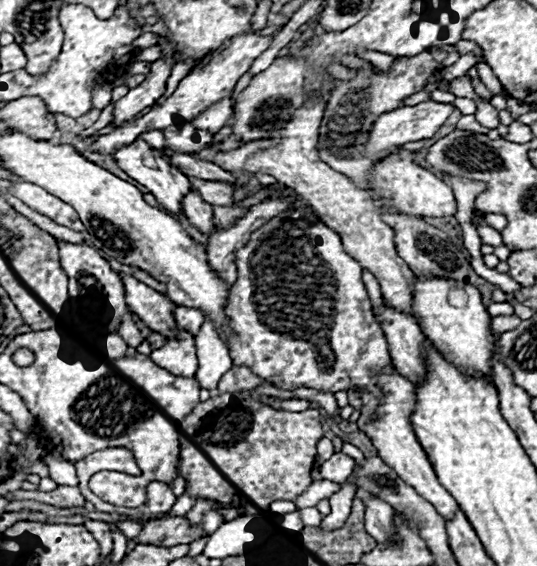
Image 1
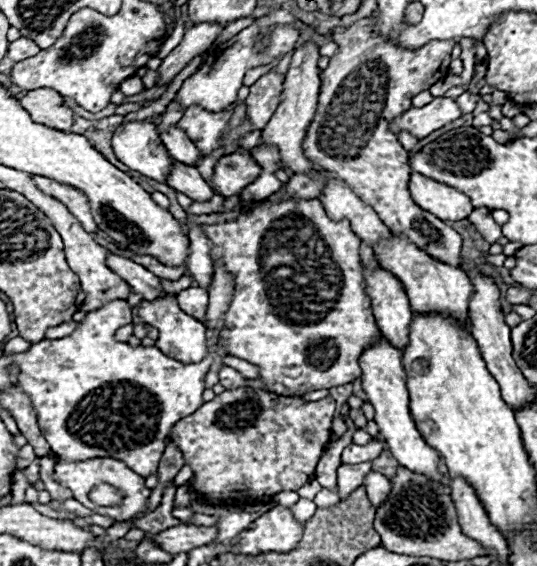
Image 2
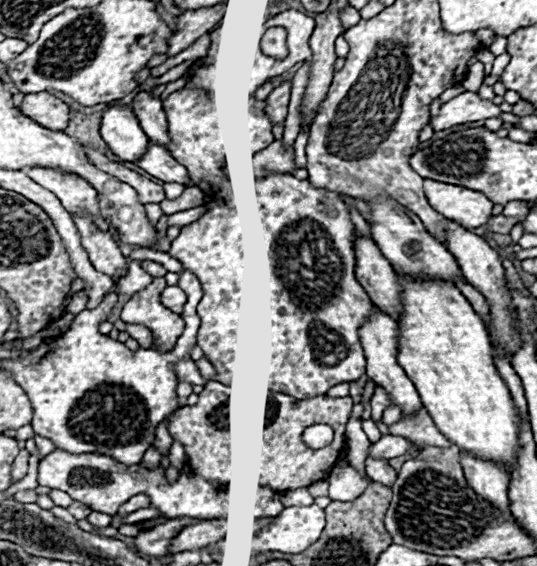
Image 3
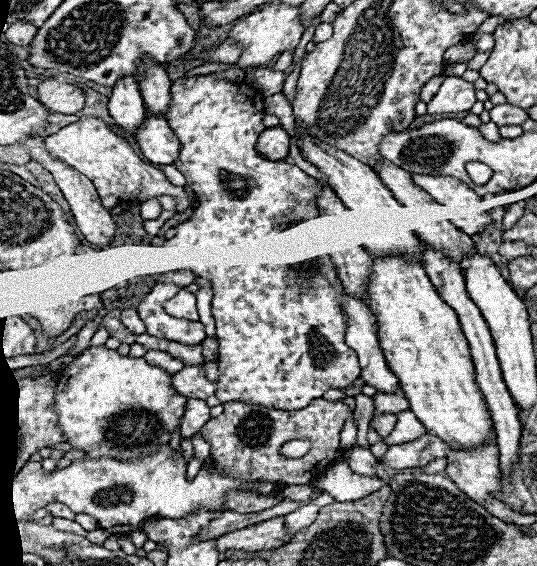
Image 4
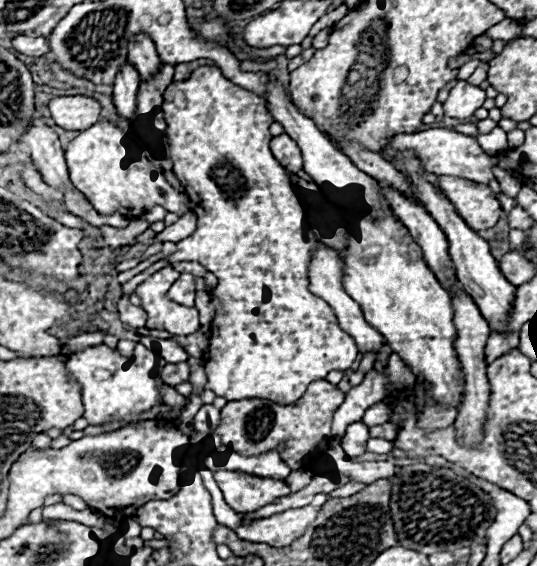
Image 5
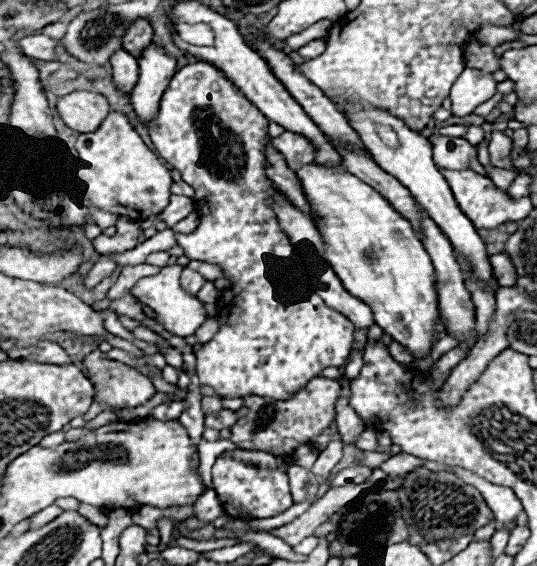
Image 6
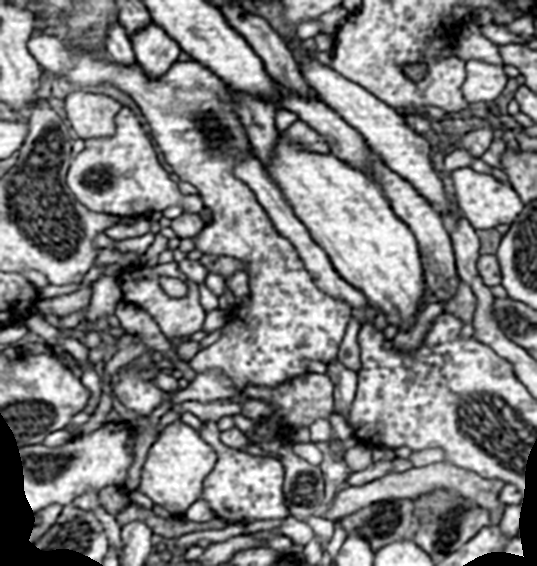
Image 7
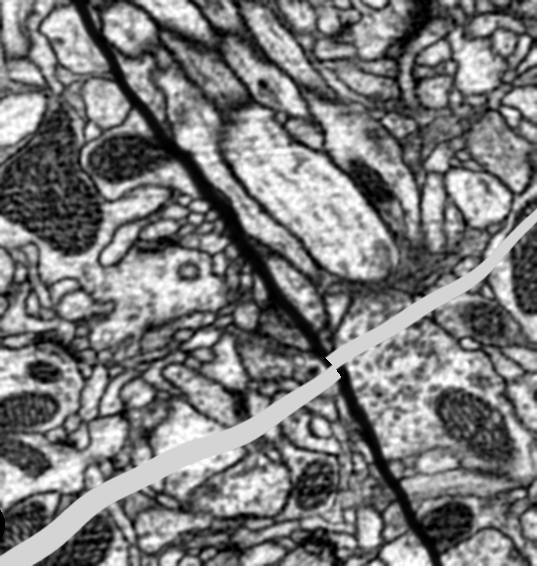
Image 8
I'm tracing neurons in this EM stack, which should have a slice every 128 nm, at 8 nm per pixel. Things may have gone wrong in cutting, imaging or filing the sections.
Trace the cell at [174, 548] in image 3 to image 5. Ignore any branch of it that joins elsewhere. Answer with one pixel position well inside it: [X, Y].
[281, 530]

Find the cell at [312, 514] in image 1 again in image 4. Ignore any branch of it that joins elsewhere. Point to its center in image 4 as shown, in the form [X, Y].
[338, 482]

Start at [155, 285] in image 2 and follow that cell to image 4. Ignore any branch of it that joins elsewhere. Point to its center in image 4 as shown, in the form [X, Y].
[94, 221]

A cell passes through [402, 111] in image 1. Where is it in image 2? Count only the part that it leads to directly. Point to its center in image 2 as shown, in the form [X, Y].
[420, 122]

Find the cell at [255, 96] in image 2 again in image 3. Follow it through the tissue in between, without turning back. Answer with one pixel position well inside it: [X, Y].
[278, 101]

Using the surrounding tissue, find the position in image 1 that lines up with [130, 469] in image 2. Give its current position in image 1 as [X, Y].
[139, 460]

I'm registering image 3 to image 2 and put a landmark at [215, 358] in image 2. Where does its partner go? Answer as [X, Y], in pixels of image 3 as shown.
[196, 357]

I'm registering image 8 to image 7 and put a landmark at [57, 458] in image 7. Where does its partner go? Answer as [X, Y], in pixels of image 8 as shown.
[56, 448]

